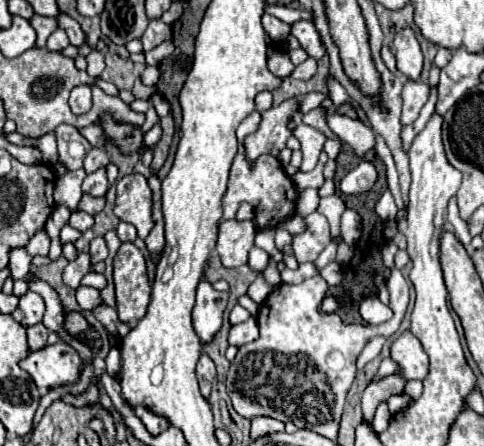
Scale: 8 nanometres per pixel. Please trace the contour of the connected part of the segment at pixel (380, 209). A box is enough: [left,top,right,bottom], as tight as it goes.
[376,190,398,220]

